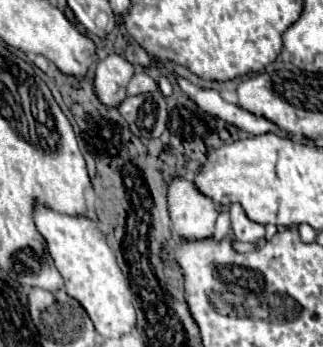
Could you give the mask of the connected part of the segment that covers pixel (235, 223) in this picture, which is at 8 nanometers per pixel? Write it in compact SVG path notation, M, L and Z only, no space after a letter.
M233 203L229 207L229 213L231 213L231 229L237 237L237 241L257 241L265 235L265 227L247 219L243 207L239 207L239 203Z

